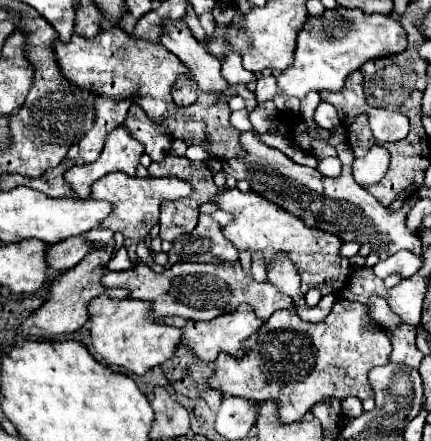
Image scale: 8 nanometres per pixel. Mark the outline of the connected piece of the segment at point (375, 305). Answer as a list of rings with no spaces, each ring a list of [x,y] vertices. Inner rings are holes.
[[[370,298],[370,300],[372,300],[372,306],[368,306],[368,310],[370,310],[372,318],[374,318],[380,326],[390,328],[390,330],[396,330],[396,328],[402,324],[400,316],[394,314],[394,312],[390,310],[390,306],[386,306],[386,302],[382,302],[382,298]]]

